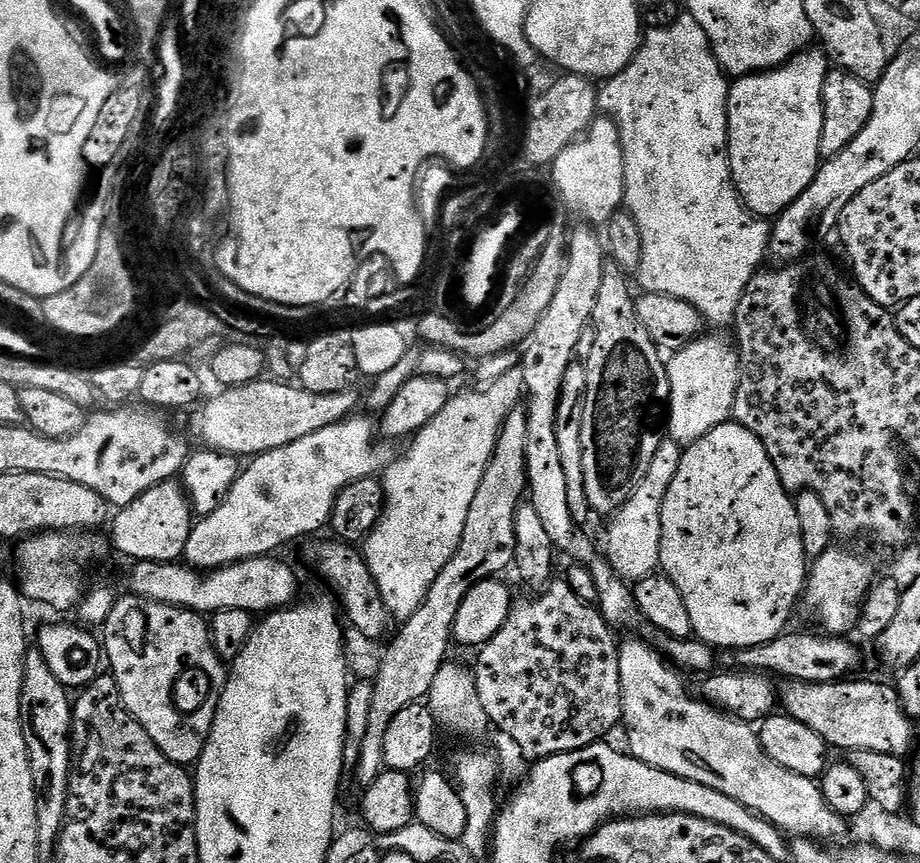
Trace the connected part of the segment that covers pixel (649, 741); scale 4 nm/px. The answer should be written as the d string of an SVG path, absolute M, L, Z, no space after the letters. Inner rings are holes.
M628 640L620 644L618 670L624 707L622 728L628 731L627 751L634 759L658 770L666 770L678 778L702 782L702 786L710 786L734 798L734 802L742 802L742 806L769 820L773 828L779 828L785 834L793 832L793 837L832 842L828 840L840 840L847 834L849 821L826 803L816 780L794 774L794 770L786 770L786 766L778 766L778 762L774 762L774 758L762 750L757 729L749 721L729 716L703 699L695 700L684 689L685 677L657 649L656 652L644 640Z

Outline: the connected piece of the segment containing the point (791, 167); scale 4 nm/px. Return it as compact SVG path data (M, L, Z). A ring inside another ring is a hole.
M812 46L793 56L779 68L739 77L728 90L728 161L736 192L745 208L761 218L775 218L814 182L822 157L822 122L824 121L824 87L830 61L819 47Z

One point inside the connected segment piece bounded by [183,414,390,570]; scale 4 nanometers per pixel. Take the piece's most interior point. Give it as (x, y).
(282, 495)

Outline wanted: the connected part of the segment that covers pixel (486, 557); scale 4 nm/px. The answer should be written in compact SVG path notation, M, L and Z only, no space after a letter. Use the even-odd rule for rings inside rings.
M520 406L513 407L500 428L496 449L478 486L470 514L466 516L466 530L458 550L430 586L422 606L418 606L418 610L414 610L414 614L399 625L400 633L385 650L384 657L383 652L379 657L380 669L374 675L370 726L366 726L366 738L360 744L360 764L354 769L354 776L361 780L361 785L372 784L384 768L384 743L390 722L394 722L394 718L398 718L406 706L421 703L424 695L433 691L435 675L442 665L440 656L448 652L454 618L458 614L458 606L462 606L462 598L466 598L466 594L481 578L495 577L503 568L513 567L516 559L514 520L528 487L527 426L527 411Z

